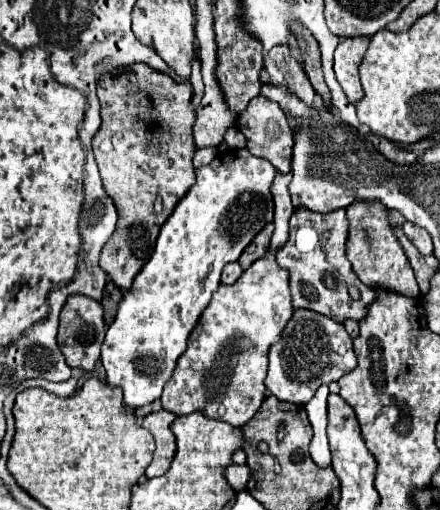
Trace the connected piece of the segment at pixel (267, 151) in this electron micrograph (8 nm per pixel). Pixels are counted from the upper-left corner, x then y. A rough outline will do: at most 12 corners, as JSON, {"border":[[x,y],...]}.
{"border":[[262,96],[234,122],[250,154],[290,172],[294,132]]}

